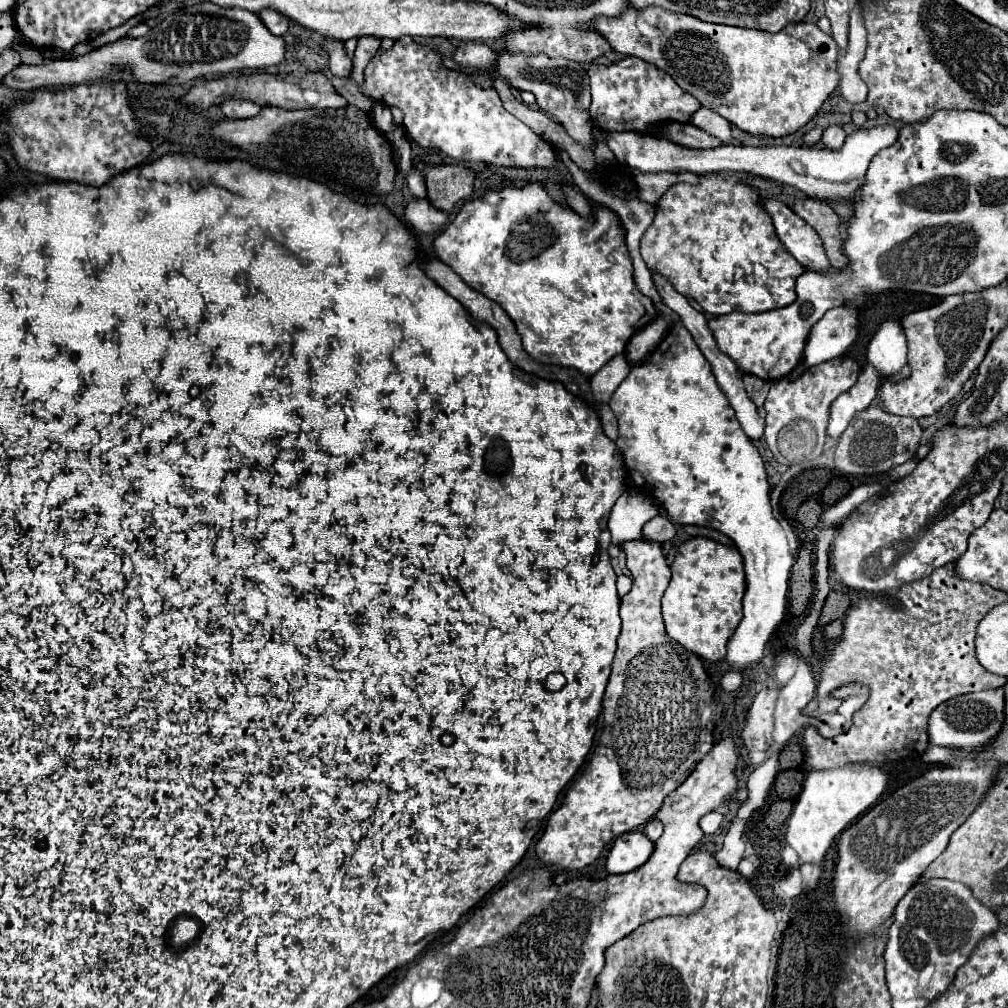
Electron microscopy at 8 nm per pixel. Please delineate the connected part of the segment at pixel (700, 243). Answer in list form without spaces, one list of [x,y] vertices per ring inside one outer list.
[[[719,174],[701,176],[697,186],[679,182],[661,196],[655,220],[641,238],[641,256],[649,268],[655,266],[667,276],[679,294],[693,298],[711,316],[723,316],[735,310],[759,314],[783,308],[795,300],[795,280],[805,270],[777,240],[771,218],[759,206],[759,196],[739,178]]]

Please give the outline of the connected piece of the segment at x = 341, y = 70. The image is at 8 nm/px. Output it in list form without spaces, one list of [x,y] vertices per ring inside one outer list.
[[[327,40],[325,48],[329,52],[329,70],[331,70],[331,74],[337,76],[337,78],[349,78],[353,62],[347,58],[347,54],[343,50],[343,42],[341,40]]]

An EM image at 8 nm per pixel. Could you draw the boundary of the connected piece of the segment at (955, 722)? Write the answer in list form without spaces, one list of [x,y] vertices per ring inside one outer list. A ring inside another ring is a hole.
[[[1003,688],[971,692],[965,696],[955,696],[943,704],[939,704],[929,716],[929,740],[937,746],[949,748],[983,748],[991,738],[995,738],[997,730],[1003,724]]]

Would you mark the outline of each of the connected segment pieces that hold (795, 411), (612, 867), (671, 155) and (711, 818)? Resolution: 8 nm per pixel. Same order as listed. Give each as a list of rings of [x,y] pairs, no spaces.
[[[835,358],[831,362],[823,362],[819,366],[813,366],[809,370],[805,370],[797,380],[789,382],[789,380],[775,380],[771,384],[771,392],[765,400],[765,410],[767,410],[767,418],[765,418],[765,442],[769,446],[769,450],[773,452],[773,456],[781,462],[781,464],[791,464],[777,448],[777,434],[781,428],[785,428],[787,424],[791,424],[793,420],[807,420],[813,424],[813,428],[817,430],[817,446],[811,452],[811,458],[819,456],[823,452],[823,444],[825,444],[825,428],[827,428],[827,418],[829,418],[829,404],[843,394],[845,390],[849,390],[859,376],[859,366],[851,360],[851,358]]]
[[[639,830],[619,836],[607,856],[609,874],[627,874],[643,866],[655,850],[655,844]]]
[[[873,126],[873,128],[855,130],[847,136],[843,148],[837,152],[831,152],[825,148],[809,148],[809,146],[805,148],[795,148],[795,146],[749,148],[749,146],[731,146],[731,144],[717,146],[711,150],[691,150],[691,148],[677,146],[669,140],[655,138],[655,136],[641,134],[641,132],[607,132],[605,136],[617,160],[639,172],[693,172],[693,174],[719,172],[719,170],[749,172],[749,174],[757,174],[775,182],[791,184],[811,198],[849,200],[861,186],[871,158],[881,148],[887,148],[891,146],[891,142],[895,142],[897,128]]]
[[[711,812],[711,814],[705,814],[705,816],[701,818],[699,826],[701,826],[701,830],[703,830],[705,834],[713,834],[713,832],[717,832],[717,828],[721,826],[721,822],[723,822],[723,814],[721,814],[721,812]]]

